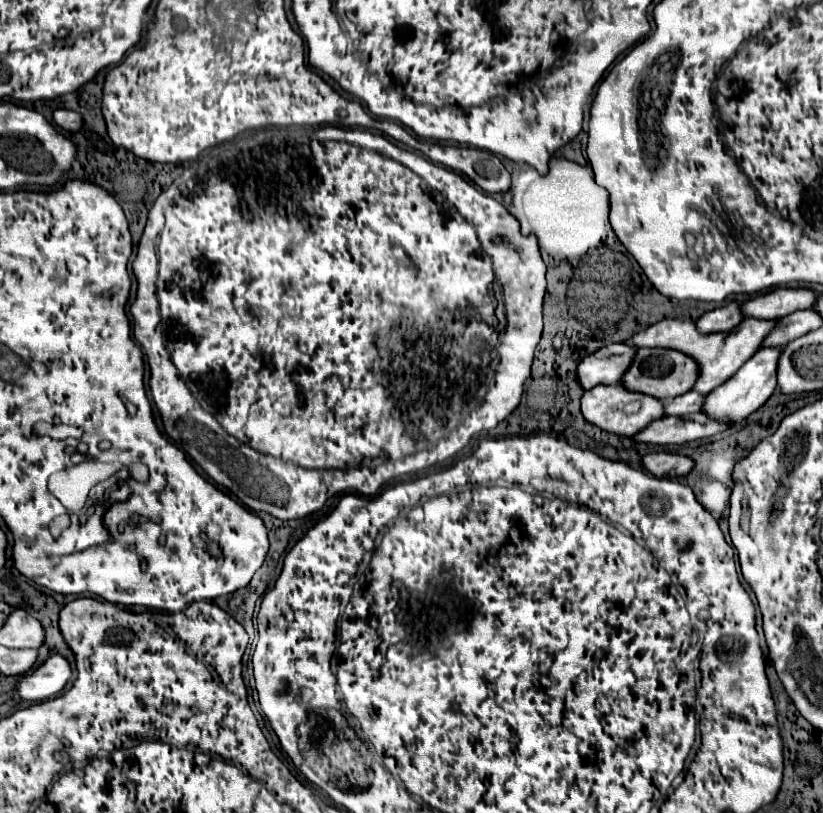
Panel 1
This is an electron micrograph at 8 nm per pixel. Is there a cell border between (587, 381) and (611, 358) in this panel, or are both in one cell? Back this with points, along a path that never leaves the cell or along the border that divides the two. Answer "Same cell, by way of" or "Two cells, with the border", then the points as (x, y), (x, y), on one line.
Same cell, by way of (599, 365)

